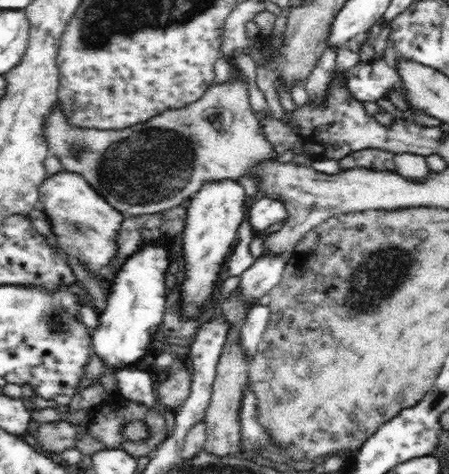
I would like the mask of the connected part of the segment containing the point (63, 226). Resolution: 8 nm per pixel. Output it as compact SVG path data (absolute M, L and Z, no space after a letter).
M61 171L48 177L39 189L38 205L48 217L55 244L66 254L80 258L94 276L112 264L125 211L116 210L80 174Z

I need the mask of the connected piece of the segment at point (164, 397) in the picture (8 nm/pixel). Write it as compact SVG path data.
M182 367L165 380L161 379L156 385L156 395L160 403L176 411L186 402L190 389L191 371Z

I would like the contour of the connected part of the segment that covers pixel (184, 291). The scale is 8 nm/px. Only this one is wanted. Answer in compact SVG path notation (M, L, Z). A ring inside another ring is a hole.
M215 181L202 186L201 190L191 198L186 218L186 226L182 232L182 248L186 260L186 278L180 286L180 314L186 318L200 316L206 310L208 300L216 290L216 280L221 274L228 252L237 238L242 221L246 219L247 200L244 187L236 181Z

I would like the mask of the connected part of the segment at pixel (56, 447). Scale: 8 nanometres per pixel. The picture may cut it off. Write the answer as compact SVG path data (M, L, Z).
M64 420L59 422L46 422L34 425L34 436L46 450L61 453L76 444L80 433L86 433L87 427L74 426Z

